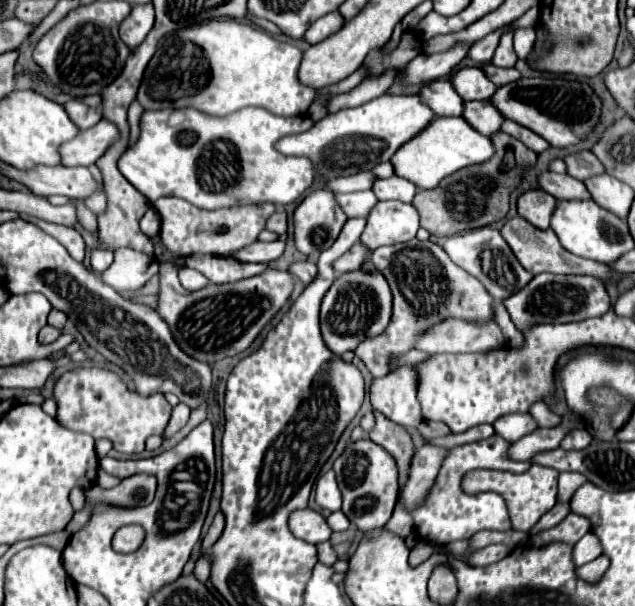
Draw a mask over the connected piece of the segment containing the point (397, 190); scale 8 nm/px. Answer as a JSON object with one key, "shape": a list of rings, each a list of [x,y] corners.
{"shape":[[[390,176],[386,180],[376,180],[372,190],[380,200],[400,200],[400,202],[412,202],[418,192],[416,184],[412,184],[404,178],[398,178],[398,176]]]}

